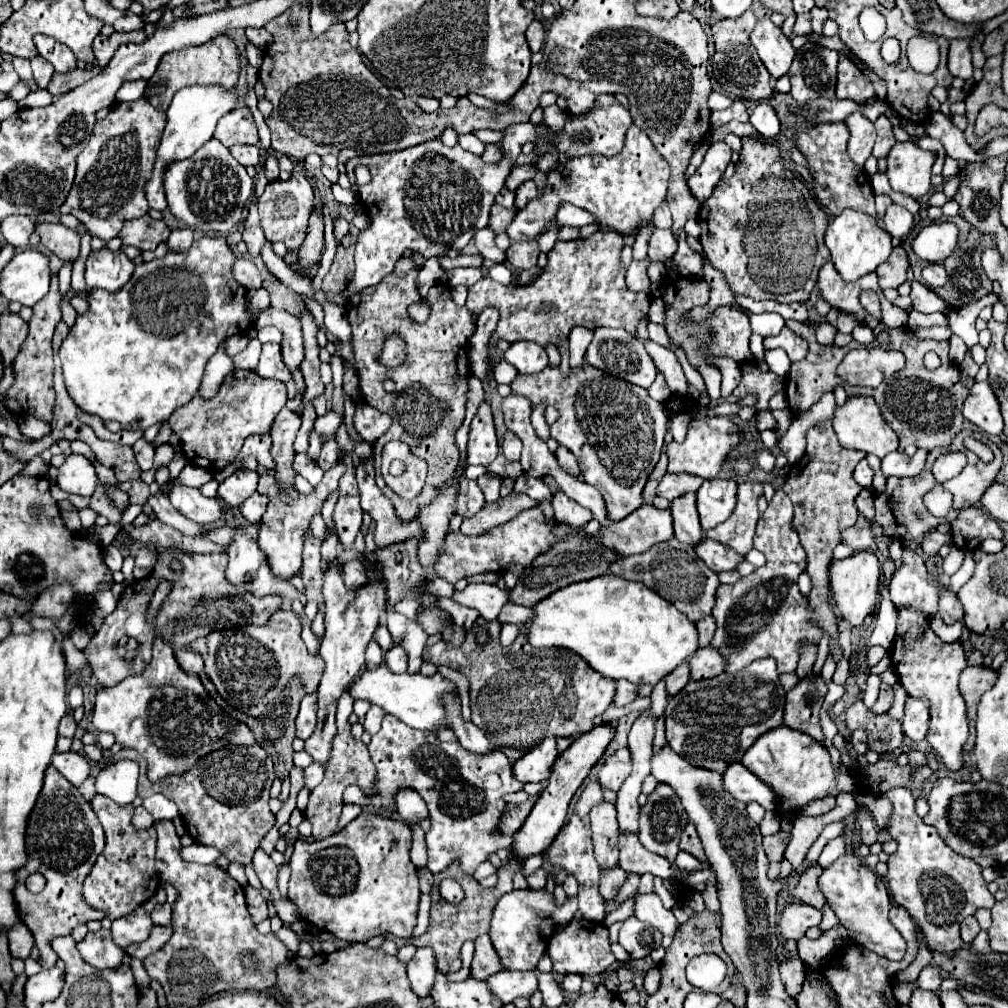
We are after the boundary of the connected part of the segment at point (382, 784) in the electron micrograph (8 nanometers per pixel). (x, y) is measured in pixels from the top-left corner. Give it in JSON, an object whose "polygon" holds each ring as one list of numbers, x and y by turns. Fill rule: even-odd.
{"polygon":[[394,715,384,717,382,729,372,735,368,743,368,751,378,769,380,793,376,797,366,797,359,787,352,785,344,791,344,804,394,811,394,793,398,793,400,787,420,793,430,809,432,821,432,829,426,833,428,869,432,873,440,873,452,861,460,859,462,871,474,875,476,867,486,861,490,853,512,845,510,837,496,833,496,825,506,807,502,795,520,791,522,783,514,777,512,763,504,753,494,751,490,757,478,757,458,743,442,743,432,733,416,731],[482,847,484,855,474,855,482,851]]}

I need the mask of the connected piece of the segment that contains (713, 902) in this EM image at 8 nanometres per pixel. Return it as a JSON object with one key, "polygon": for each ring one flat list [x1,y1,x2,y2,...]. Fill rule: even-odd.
{"polygon":[[708,883,708,889,704,891,704,901,706,901,706,909,712,913,718,913,720,905,718,905,718,897,714,893,714,883]]}

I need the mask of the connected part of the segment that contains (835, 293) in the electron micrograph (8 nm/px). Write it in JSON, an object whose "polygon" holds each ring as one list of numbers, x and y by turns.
{"polygon":[[828,261,822,269,820,269,820,275,818,275,818,287,822,291,822,297,832,305,836,307,838,311,844,311,844,313,850,313,854,315,860,323,868,325,868,327,876,327,878,323,886,323,890,327,890,321,886,321,886,305,890,307,890,303,884,299,882,303,882,317,876,319,872,317,870,313,866,313,866,309,860,305,860,293,866,291,866,289,872,289,876,291,878,295,882,293,882,289,878,287,878,275,876,273,870,273,870,275,864,275,862,279,854,281,854,283,848,283,840,277,840,273,834,269,834,263]]}

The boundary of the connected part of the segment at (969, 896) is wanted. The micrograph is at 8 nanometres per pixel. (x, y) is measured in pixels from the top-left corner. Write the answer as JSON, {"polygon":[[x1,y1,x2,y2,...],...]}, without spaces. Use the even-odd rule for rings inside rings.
{"polygon":[[896,787,896,789,888,789,884,793,884,797,888,797,894,803,894,817,890,817,890,829,888,833,892,835,892,839,898,841,898,851,890,855,888,859,888,887,892,893,892,899,896,905,902,905,910,917,914,919,916,927,922,929,928,947,932,951,942,951,942,953,956,953,964,941,960,937,960,923,968,917,974,915,980,907,992,909,994,905,994,897,988,891,988,883,982,877,982,867,978,863,974,863,972,859,964,859,962,855,954,853,938,835,938,831,930,825,926,825,914,811,914,795,904,789,904,787]]}

